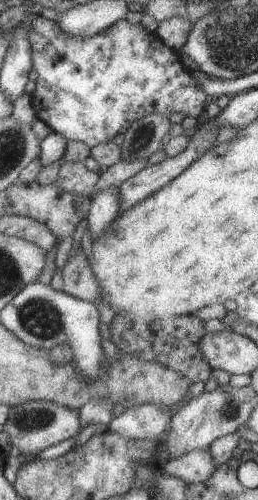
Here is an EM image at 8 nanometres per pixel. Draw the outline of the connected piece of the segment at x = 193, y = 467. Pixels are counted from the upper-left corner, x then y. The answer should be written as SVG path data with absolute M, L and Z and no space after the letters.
M208 449L192 450L180 458L168 460L162 472L188 484L203 483L214 472L215 466Z

